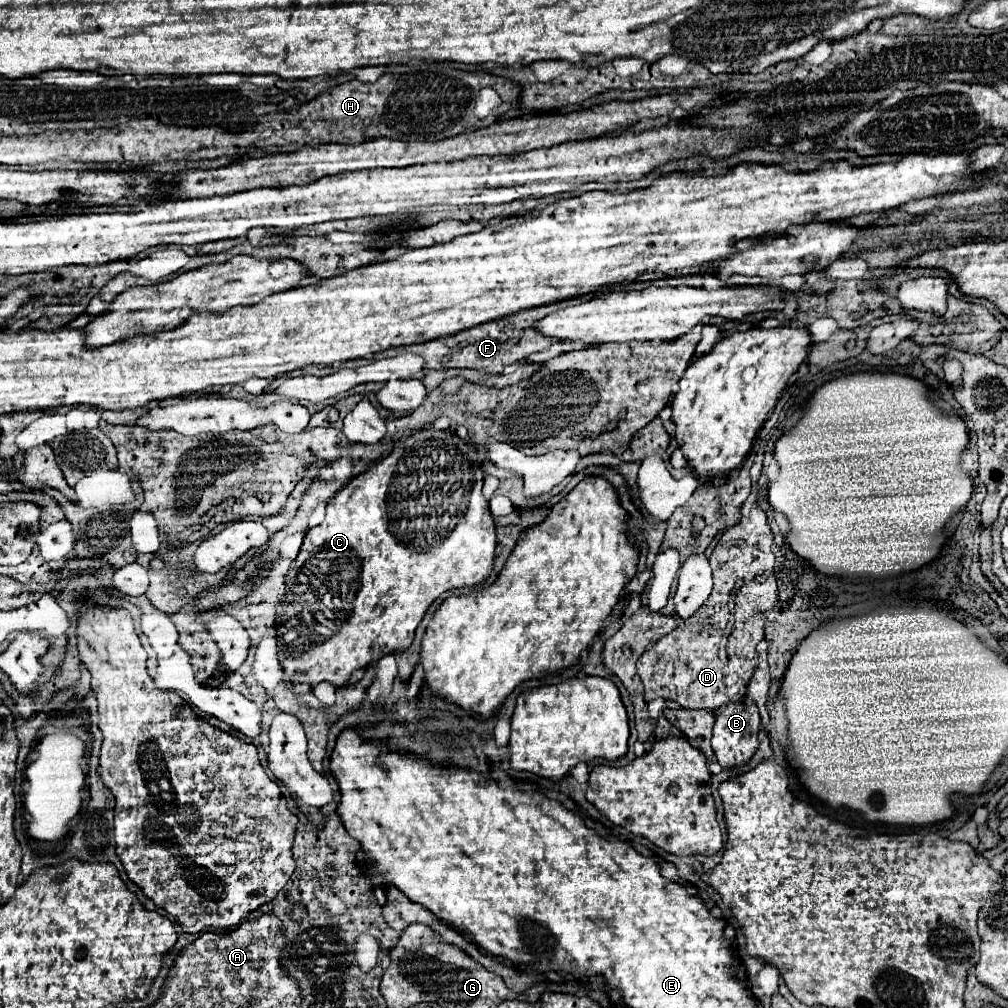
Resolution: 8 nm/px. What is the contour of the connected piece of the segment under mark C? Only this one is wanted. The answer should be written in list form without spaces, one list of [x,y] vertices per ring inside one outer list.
[[[427,427],[427,429],[419,429],[413,435],[407,437],[407,441],[403,445],[395,445],[393,451],[375,461],[365,473],[353,477],[349,481],[347,487],[343,487],[341,491],[335,493],[335,497],[331,497],[331,501],[327,503],[327,513],[321,525],[311,527],[305,535],[305,541],[301,545],[301,551],[295,559],[295,567],[291,571],[291,575],[295,575],[289,583],[289,589],[337,589],[337,595],[341,597],[343,605],[339,611],[331,611],[331,619],[325,617],[323,611],[319,611],[313,605],[293,605],[293,611],[277,611],[277,637],[279,637],[279,659],[281,665],[285,669],[285,679],[293,685],[297,683],[305,683],[309,687],[321,683],[321,681],[329,681],[335,687],[343,687],[349,683],[349,677],[355,669],[359,667],[367,667],[373,661],[379,661],[383,655],[395,653],[395,651],[403,651],[413,643],[413,635],[417,625],[421,623],[425,611],[429,609],[429,605],[443,593],[455,587],[465,587],[465,585],[477,585],[483,583],[491,569],[493,569],[493,557],[495,557],[495,545],[497,545],[497,533],[495,533],[495,519],[489,511],[489,503],[485,499],[485,495],[481,493],[483,487],[483,465],[475,465],[467,459],[467,455],[473,451],[473,447],[469,445],[469,439],[457,437],[453,435],[449,429],[435,429],[435,427]]]

